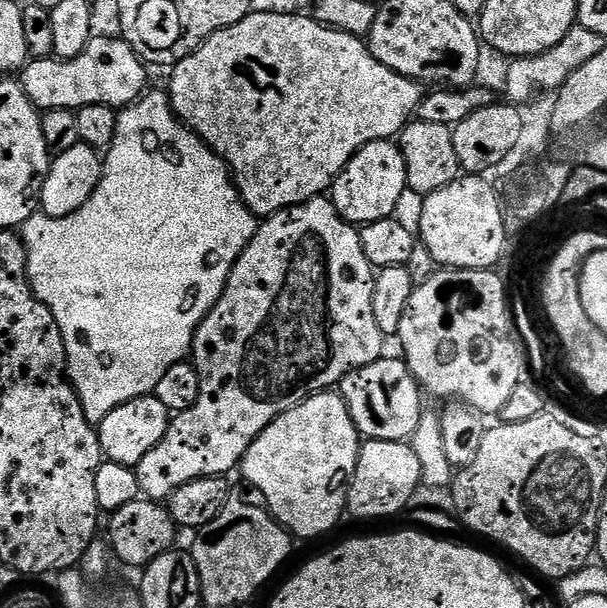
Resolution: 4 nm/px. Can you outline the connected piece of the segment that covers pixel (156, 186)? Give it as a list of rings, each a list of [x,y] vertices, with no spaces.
[[[152,90],[143,93],[138,101],[118,110],[116,136],[109,150],[105,151],[102,179],[96,192],[92,192],[88,204],[63,218],[49,218],[46,214],[35,212],[20,228],[20,237],[26,246],[26,277],[30,279],[34,295],[49,308],[52,316],[56,316],[56,324],[60,324],[60,332],[66,345],[68,381],[78,393],[86,419],[95,424],[102,422],[104,416],[108,416],[108,412],[112,412],[120,404],[153,395],[164,372],[168,372],[172,364],[180,364],[191,357],[195,330],[205,320],[207,312],[222,299],[226,281],[236,260],[260,225],[259,219],[246,207],[240,192],[234,186],[226,161],[175,114],[169,97],[163,91],[161,94],[158,90]]]

